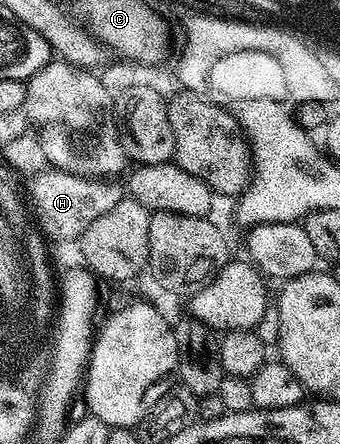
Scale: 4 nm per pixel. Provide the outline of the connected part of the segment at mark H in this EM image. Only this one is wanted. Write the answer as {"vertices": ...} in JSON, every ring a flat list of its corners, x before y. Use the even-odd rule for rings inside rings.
{"vertices":[[50,167,44,173,38,173,35,177,30,178,29,185,31,185,31,201,29,197,29,205,32,210,35,208,35,217,39,220,40,225,38,225,38,228,52,242,54,242,53,240,78,242,79,236,87,230,89,223,93,223,96,219,101,219,101,215,105,215,105,211,117,207,117,203,124,200,125,197,124,190,120,186,119,190,115,183,106,183,101,179,77,177,72,173,66,173,60,169]]}

